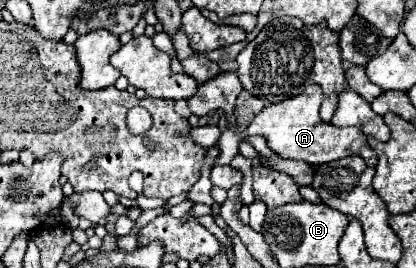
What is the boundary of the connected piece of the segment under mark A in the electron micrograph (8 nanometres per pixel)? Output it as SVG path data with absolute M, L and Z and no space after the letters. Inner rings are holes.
M314 84L314 86L308 86L306 92L300 96L292 96L280 104L264 106L262 112L256 114L256 118L250 122L250 126L242 134L231 132L232 128L228 124L227 130L221 135L218 142L221 154L211 168L216 165L229 165L233 157L238 154L240 140L252 136L252 134L264 136L270 150L276 152L278 156L292 158L292 160L304 160L312 166L340 160L340 158L354 156L354 154L362 156L368 166L376 166L376 156L374 156L372 148L368 146L364 132L360 132L360 128L356 128L356 126L336 128L328 122L322 122L318 116L320 102L322 102L322 90L318 84Z

